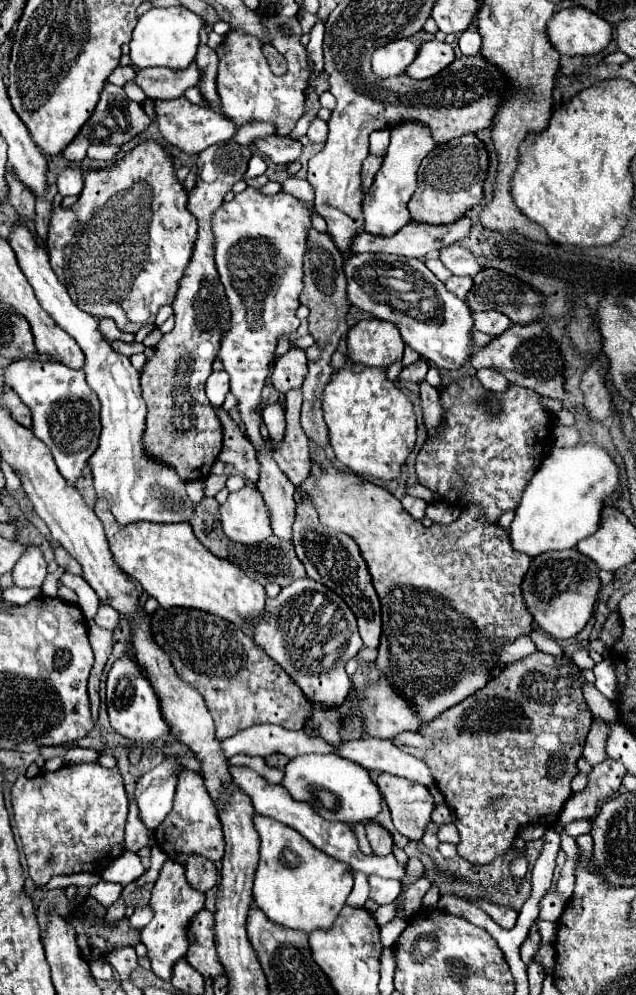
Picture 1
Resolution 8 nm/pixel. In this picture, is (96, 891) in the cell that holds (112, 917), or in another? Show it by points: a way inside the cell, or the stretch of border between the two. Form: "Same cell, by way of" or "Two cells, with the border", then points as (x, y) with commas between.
Two cells, with the border (106, 909), (112, 903), (115, 903), (122, 896)

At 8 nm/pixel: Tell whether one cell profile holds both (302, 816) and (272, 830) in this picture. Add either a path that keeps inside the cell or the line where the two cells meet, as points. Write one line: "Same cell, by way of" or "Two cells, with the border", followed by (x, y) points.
Two cells, with the border (257, 814), (265, 815), (267, 818), (275, 819), (280, 823), (285, 823), (288, 827), (298, 831), (302, 837), (305, 837), (307, 842), (311, 843)

